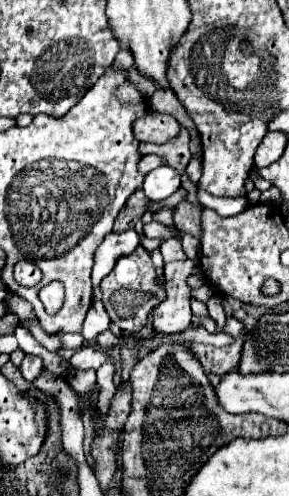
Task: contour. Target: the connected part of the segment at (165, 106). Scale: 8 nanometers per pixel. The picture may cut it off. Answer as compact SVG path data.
M158 89L158 91L154 93L154 97L150 97L148 105L154 107L158 113L168 113L168 115L172 115L180 125L184 125L184 127L190 131L190 135L192 135L192 141L190 141L192 153L198 153L198 155L200 155L200 137L198 137L196 125L194 125L194 121L188 117L186 109L182 107L182 103L178 101L178 97L174 95L172 89Z

